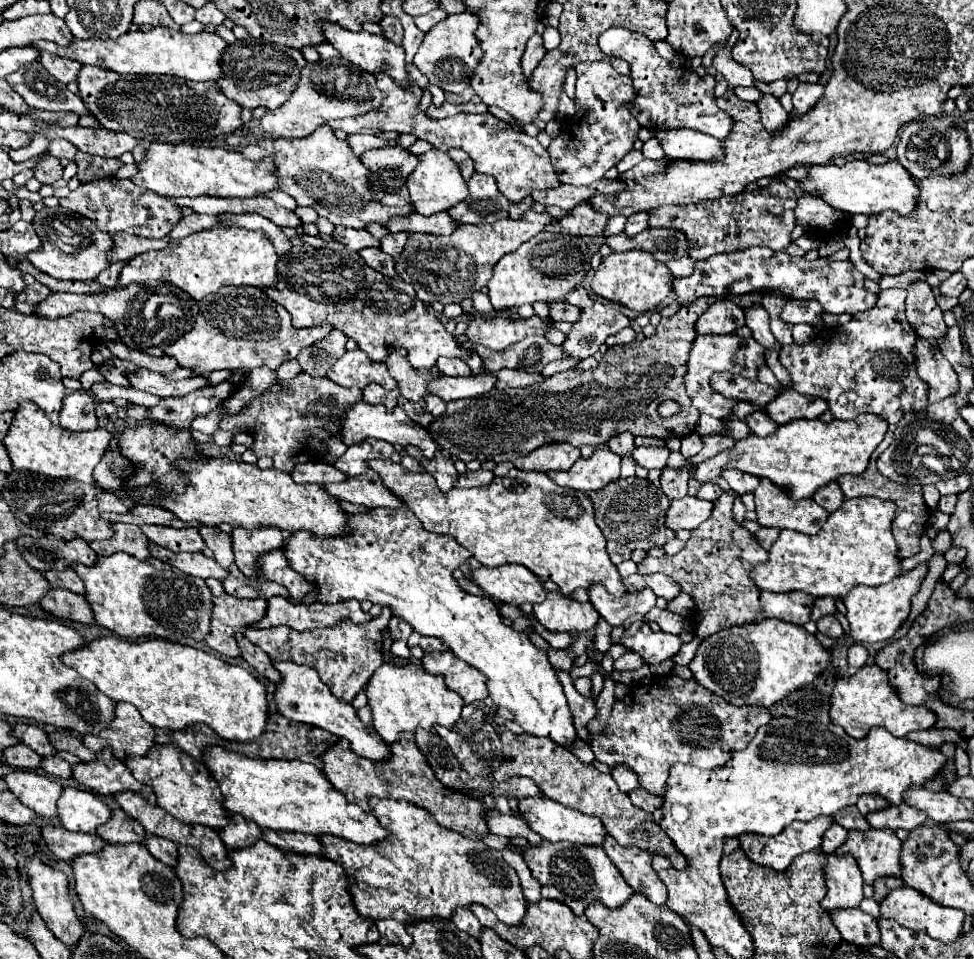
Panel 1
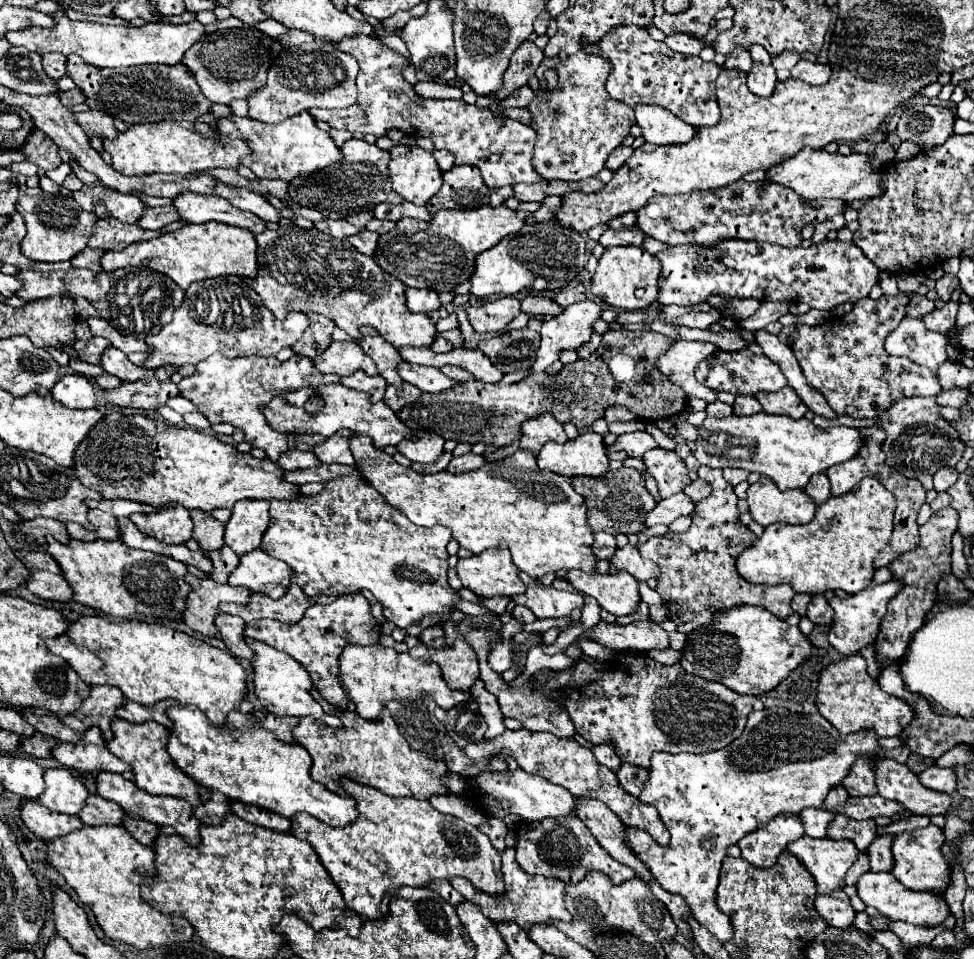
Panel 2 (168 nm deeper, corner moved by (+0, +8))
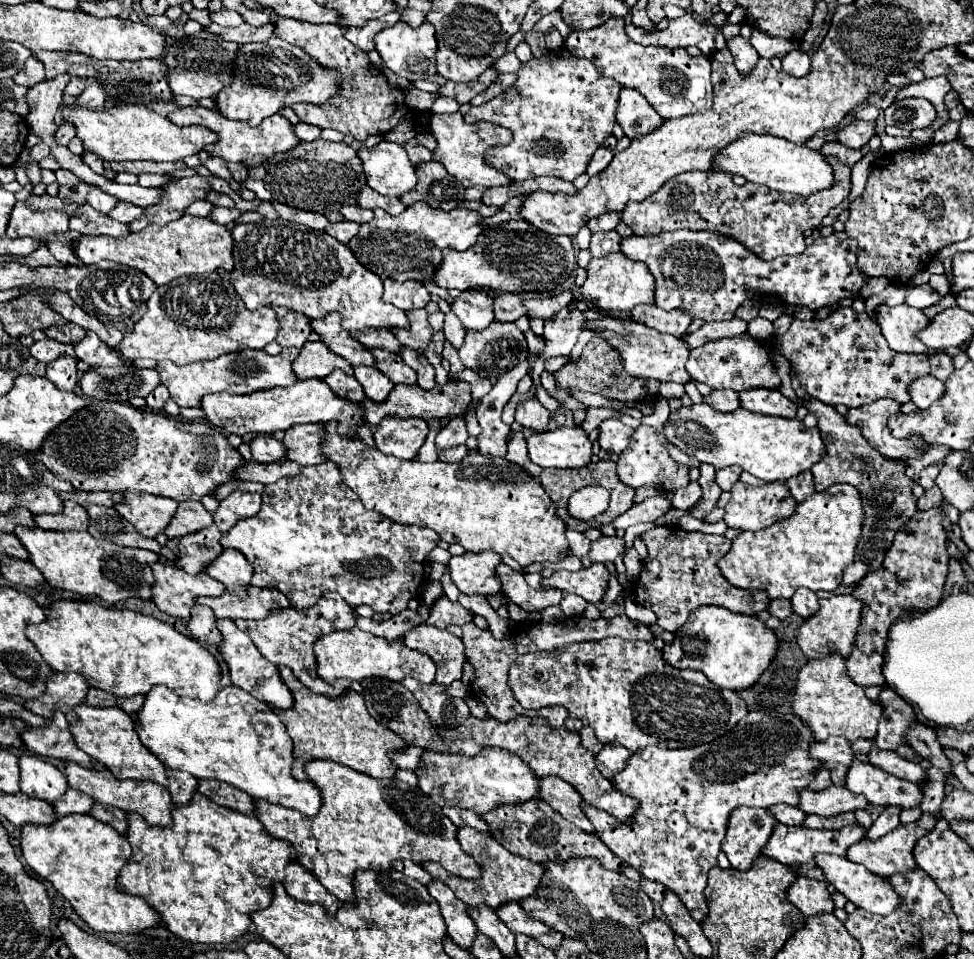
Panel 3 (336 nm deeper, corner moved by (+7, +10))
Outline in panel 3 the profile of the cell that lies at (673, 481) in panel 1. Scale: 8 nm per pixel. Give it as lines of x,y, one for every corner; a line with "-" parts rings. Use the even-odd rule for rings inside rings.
641,425
639,429
635,429
631,441
629,441
629,449
625,449
625,453
619,455
617,461
617,477
631,485
631,487
643,487
643,485
653,485
659,487
661,491
675,491
677,487
685,487
689,483
689,467
675,463
667,449
657,441
655,429

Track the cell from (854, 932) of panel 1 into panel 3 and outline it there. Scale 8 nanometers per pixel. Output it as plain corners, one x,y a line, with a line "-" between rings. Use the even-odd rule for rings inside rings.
805,875
797,877
797,881
789,887
787,897
807,917
835,911
835,903
833,903
831,893
827,891
827,883
809,879

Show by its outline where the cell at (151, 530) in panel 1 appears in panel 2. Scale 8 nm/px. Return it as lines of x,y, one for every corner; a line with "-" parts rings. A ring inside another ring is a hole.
168,503
168,507
160,507
154,513
132,513
130,519
144,535
156,541
182,545
192,537
190,513
178,503

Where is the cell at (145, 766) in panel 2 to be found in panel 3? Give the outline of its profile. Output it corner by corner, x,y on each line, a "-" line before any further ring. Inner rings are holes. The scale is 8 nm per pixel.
79,705
77,715
79,723
71,725
71,733
75,737
77,747
91,755
95,761
103,763
117,779
141,779
169,787
165,765
161,765
161,761
153,757
149,749
145,749
141,739
137,739
133,717
129,713
125,713
121,707

